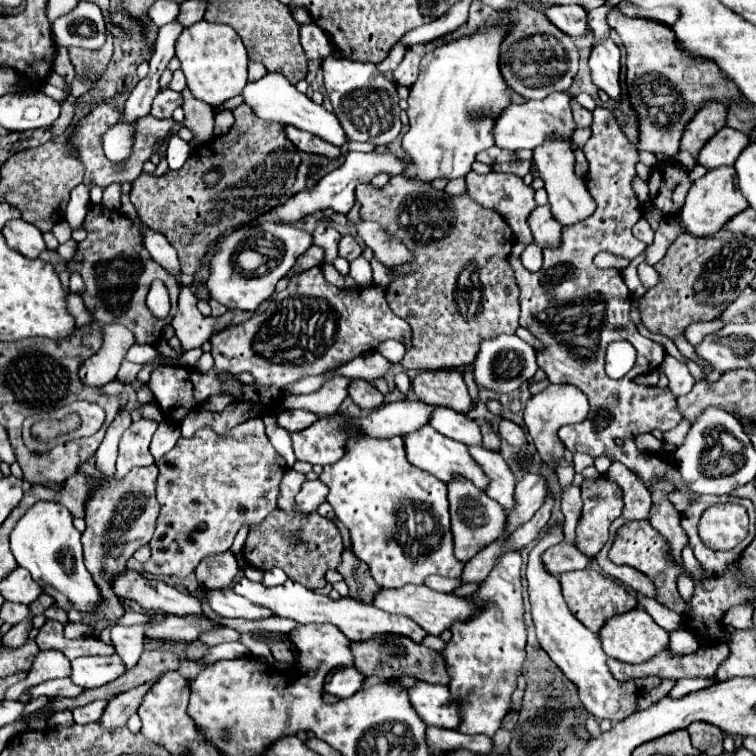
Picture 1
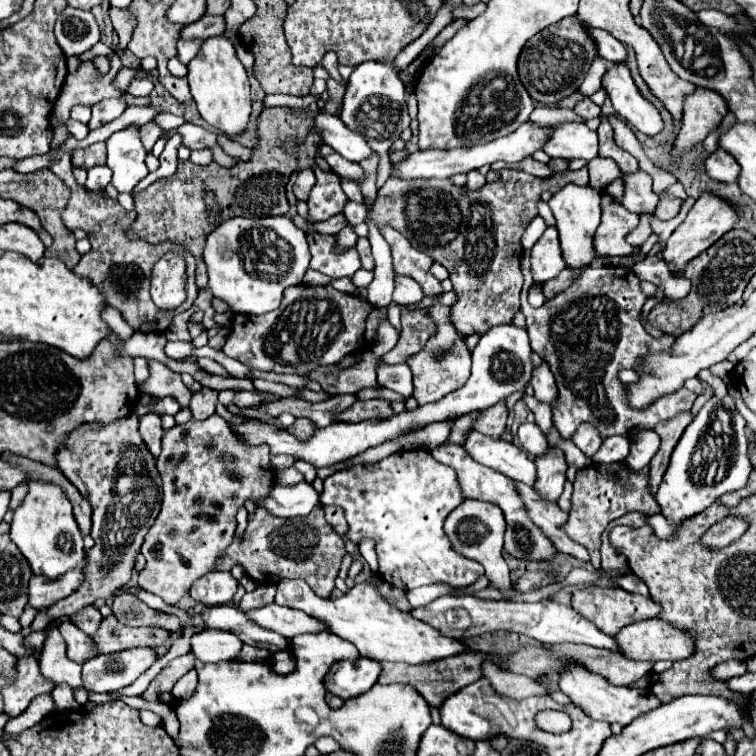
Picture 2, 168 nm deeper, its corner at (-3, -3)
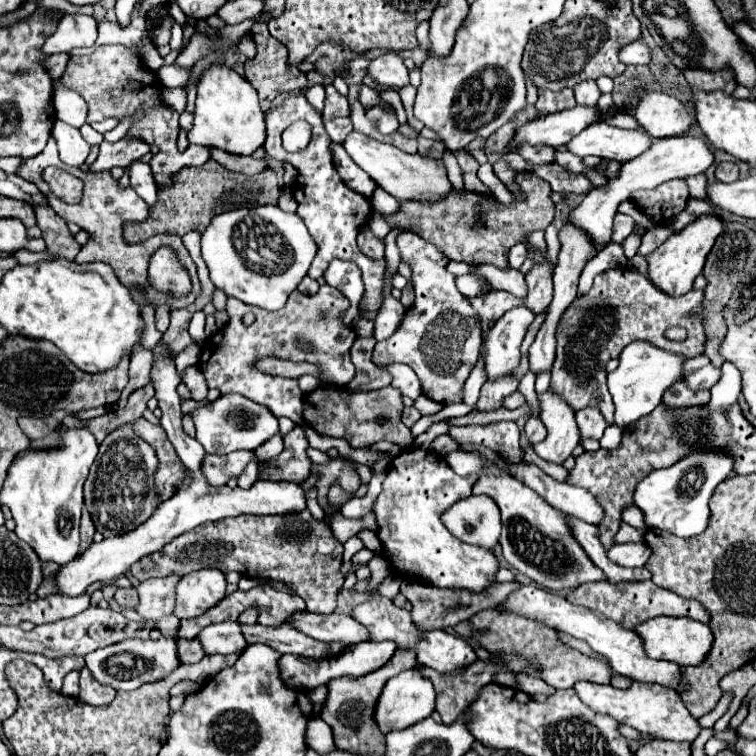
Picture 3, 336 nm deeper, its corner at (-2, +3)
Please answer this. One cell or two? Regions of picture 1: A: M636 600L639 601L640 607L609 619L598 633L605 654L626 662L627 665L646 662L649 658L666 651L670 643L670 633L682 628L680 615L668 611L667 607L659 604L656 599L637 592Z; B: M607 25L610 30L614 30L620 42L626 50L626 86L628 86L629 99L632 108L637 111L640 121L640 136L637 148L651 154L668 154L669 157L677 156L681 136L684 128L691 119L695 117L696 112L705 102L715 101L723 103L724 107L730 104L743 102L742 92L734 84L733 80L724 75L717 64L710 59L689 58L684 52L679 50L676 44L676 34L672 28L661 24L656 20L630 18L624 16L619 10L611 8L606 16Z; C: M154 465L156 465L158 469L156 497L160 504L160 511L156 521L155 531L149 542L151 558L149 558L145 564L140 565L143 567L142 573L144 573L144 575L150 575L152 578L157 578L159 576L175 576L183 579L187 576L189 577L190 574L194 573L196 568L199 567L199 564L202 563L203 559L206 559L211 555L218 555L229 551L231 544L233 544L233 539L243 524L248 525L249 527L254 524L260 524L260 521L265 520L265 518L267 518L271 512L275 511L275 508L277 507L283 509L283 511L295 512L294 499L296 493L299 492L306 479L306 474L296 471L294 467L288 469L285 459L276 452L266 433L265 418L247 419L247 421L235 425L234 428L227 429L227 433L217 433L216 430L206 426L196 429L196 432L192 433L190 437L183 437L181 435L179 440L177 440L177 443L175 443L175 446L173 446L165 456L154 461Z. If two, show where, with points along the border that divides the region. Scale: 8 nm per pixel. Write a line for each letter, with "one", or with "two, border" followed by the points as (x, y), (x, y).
A: two, border (640, 607), (655, 622), (669, 633)
B: one
C: two, border (287, 468), (283, 472), (278, 484), (276, 499), (278, 506)

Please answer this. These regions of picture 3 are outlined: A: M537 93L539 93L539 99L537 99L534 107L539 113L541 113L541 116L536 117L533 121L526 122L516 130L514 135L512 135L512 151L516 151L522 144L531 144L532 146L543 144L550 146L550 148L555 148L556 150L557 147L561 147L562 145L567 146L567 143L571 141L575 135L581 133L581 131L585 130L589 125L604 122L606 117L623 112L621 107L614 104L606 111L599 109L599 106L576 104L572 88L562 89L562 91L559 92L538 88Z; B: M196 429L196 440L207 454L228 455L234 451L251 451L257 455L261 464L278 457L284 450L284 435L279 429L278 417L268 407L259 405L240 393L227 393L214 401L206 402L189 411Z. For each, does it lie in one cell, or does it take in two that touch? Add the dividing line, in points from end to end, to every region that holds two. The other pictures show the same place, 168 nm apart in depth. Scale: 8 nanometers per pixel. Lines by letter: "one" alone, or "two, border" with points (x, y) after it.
A: two, border (576, 104), (570, 108), (541, 116)
B: two, border (279, 433), (277, 432), (270, 437), (254, 452)

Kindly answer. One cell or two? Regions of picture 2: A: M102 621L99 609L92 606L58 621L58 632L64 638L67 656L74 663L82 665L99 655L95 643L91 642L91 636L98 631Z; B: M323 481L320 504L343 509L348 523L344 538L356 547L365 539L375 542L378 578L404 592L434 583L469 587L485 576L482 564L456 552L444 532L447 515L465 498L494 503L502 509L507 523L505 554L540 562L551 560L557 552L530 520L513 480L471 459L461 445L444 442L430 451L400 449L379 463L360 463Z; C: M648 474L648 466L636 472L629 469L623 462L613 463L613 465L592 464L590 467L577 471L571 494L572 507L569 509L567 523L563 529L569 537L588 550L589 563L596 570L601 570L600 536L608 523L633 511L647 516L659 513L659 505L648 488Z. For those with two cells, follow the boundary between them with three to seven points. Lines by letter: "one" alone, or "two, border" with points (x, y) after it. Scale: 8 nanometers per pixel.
A: two, border (67, 619), (71, 620), (90, 636)
B: two, border (430, 451), (435, 460), (449, 466), (454, 471), (460, 492), (465, 497)
C: one

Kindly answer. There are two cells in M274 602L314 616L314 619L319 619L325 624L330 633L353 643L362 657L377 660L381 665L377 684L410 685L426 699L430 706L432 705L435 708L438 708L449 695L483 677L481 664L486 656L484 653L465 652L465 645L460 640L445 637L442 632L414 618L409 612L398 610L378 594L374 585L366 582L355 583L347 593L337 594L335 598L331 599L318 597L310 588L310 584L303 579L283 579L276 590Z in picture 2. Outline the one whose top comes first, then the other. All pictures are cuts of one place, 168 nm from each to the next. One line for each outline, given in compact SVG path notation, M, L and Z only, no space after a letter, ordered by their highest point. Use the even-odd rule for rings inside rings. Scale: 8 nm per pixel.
M283 579L276 590L274 602L321 620L330 633L353 643L360 655L368 659L418 666L419 663L437 662L465 652L465 645L460 640L445 637L409 612L398 610L378 594L374 585L366 582L355 583L347 593L337 594L331 599L318 597L303 579Z
M462 652L456 656L439 659L437 662L419 663L418 666L409 665L409 663L404 662L379 660L381 672L377 684L410 685L426 699L430 706L432 705L438 708L446 697L462 690L466 685L470 685L470 683L474 683L474 681L478 681L478 679L483 677L481 664L485 656L482 652Z

